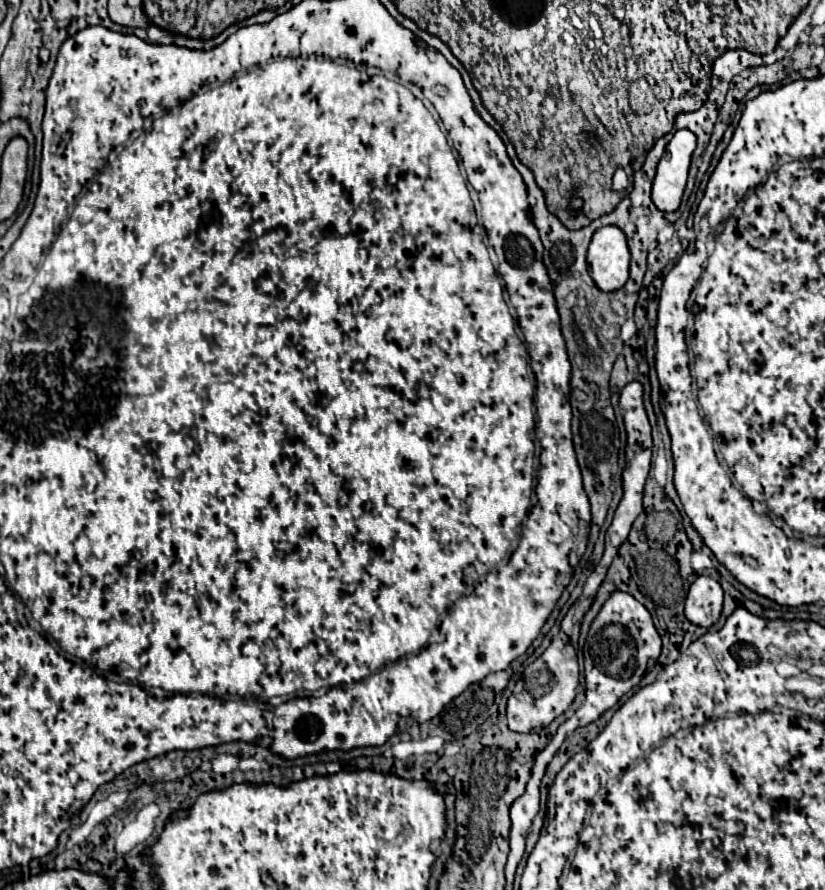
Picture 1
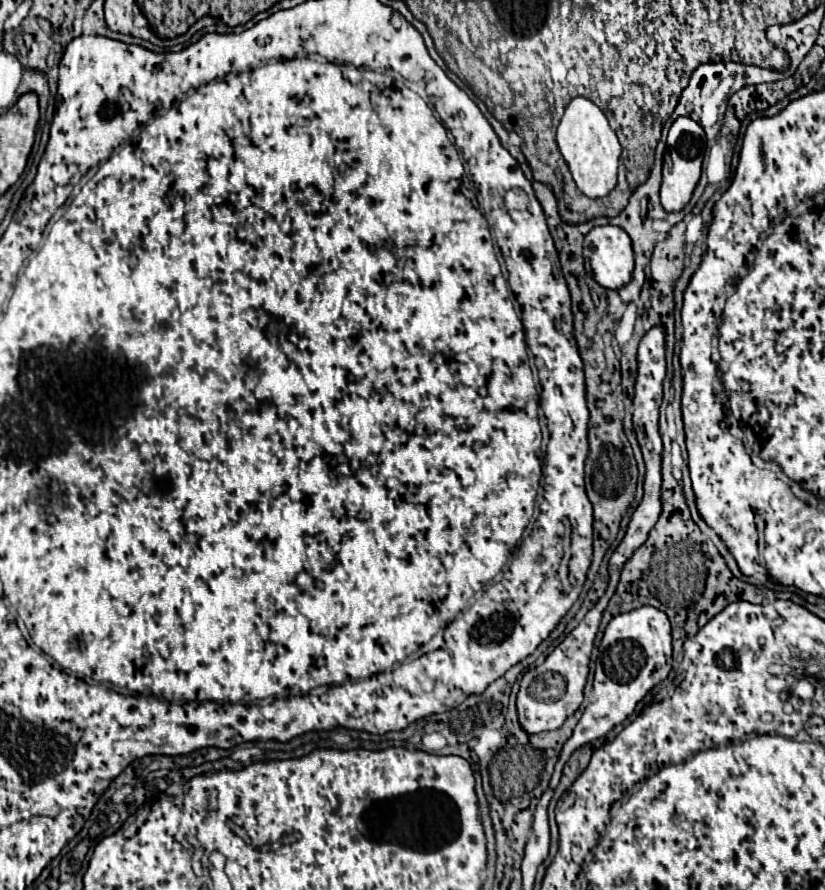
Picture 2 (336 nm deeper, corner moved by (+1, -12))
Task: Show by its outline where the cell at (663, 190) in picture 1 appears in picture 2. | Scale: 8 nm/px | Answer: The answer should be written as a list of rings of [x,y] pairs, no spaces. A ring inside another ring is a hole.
[[[679,116],[673,122],[669,136],[667,136],[667,150],[665,150],[665,158],[663,158],[663,184],[661,184],[661,204],[667,212],[679,212],[689,204],[691,194],[701,176],[705,144],[707,144],[707,138],[705,138],[705,132],[699,126],[699,122],[687,118],[687,116]]]

